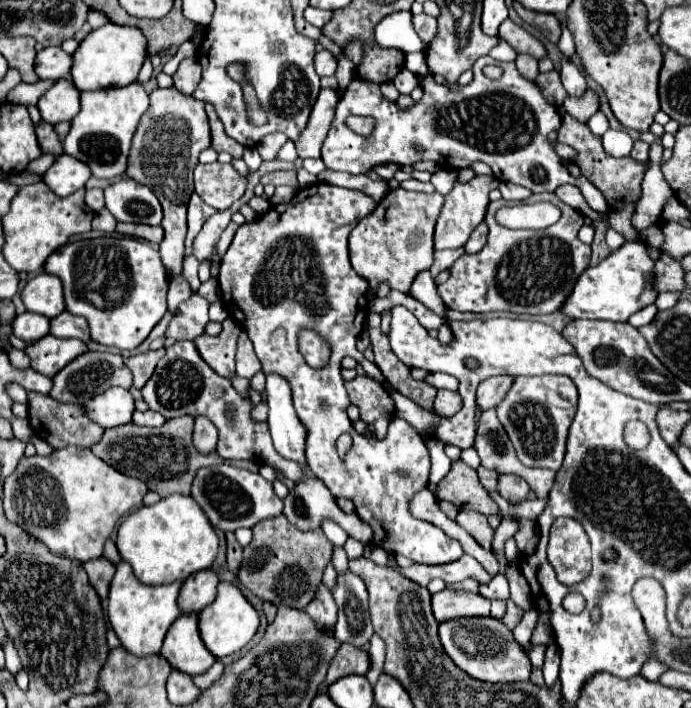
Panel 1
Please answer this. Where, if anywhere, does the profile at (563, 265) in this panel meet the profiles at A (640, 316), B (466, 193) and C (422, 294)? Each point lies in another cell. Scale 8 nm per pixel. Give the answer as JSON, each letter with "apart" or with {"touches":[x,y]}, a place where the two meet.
{"A":"apart","B":{"touches":[485,211]},"C":{"touches":[440,296]}}

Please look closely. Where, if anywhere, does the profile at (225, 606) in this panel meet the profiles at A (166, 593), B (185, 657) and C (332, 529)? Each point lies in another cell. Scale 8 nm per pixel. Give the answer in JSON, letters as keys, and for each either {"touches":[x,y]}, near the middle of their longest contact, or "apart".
{"A":"apart","B":{"touches":[202,640]},"C":"apart"}

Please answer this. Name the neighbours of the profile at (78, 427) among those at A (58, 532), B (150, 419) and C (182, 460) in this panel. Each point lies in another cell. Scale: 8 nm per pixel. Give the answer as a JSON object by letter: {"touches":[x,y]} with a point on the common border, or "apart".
{"A":{"touches":[73,445]},"B":"apart","C":{"touches":[100,439]}}

